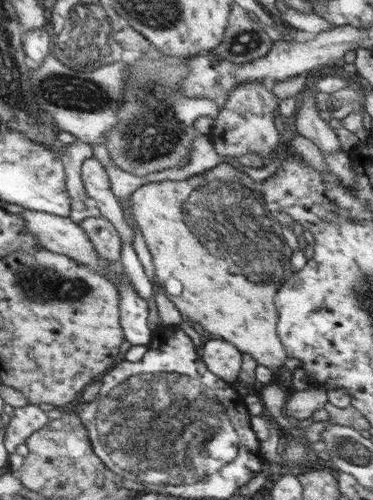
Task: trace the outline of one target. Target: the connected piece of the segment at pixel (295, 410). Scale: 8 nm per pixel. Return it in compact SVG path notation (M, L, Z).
M307 389L295 392L285 402L285 413L291 421L309 419L328 402L325 389Z

